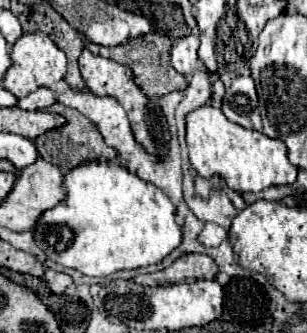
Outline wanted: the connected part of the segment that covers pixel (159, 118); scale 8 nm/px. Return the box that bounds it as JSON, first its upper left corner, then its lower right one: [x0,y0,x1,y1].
[79,48,171,160]

